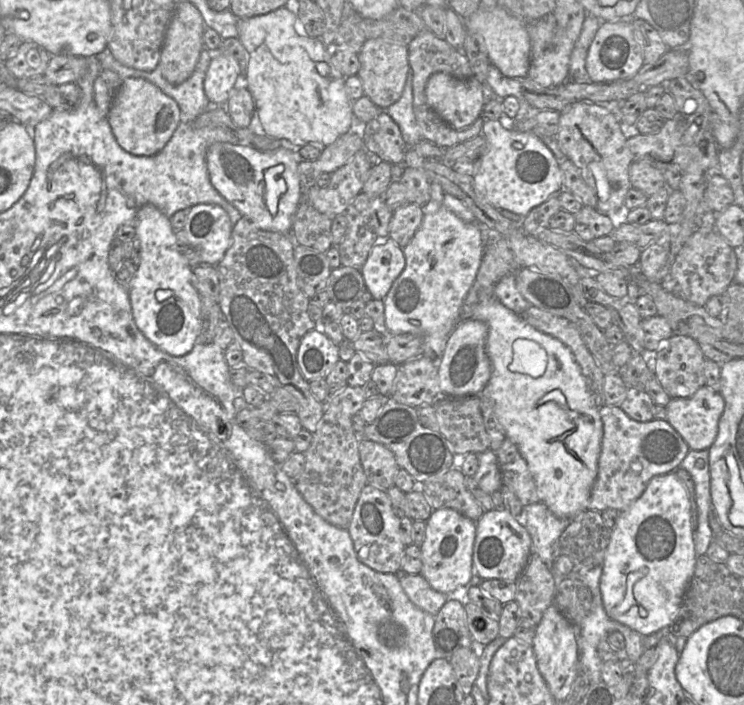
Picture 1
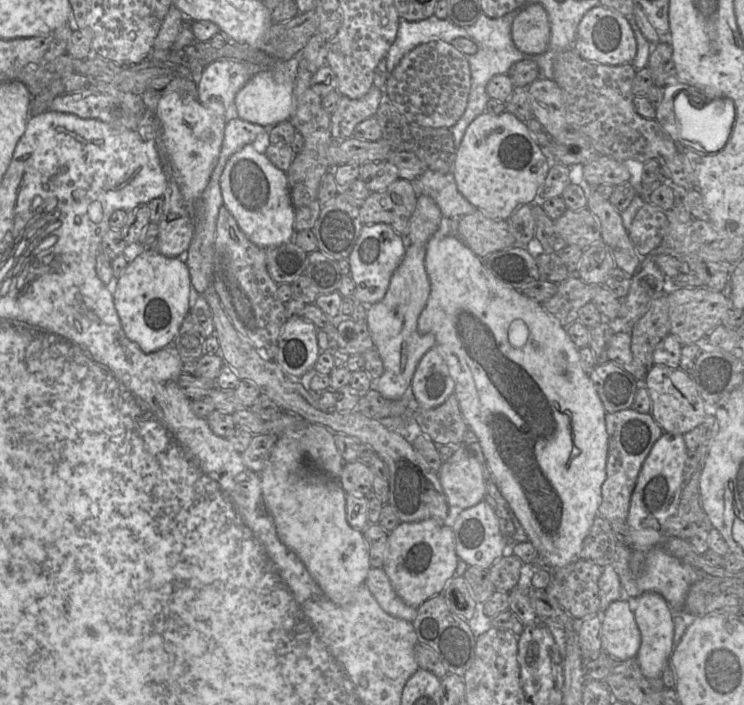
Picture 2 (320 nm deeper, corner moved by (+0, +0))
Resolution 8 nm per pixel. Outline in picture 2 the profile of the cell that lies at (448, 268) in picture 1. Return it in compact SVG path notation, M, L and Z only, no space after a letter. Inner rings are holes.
M408 244L406 254L391 278L385 297L380 302L368 306L366 323L374 342L374 348L380 355L384 366L382 376L377 381L372 379L371 389L377 390L384 398L389 400L400 400L404 396L406 390L411 387L419 361L436 344L433 334L420 334L417 330L418 318L430 295L430 281L425 268L425 255L426 245Z

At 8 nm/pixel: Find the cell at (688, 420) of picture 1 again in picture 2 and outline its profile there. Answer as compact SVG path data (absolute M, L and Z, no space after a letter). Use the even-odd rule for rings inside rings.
M653 365L645 375L643 386L651 398L651 415L664 432L684 435L700 426L711 410L690 374L680 368Z

